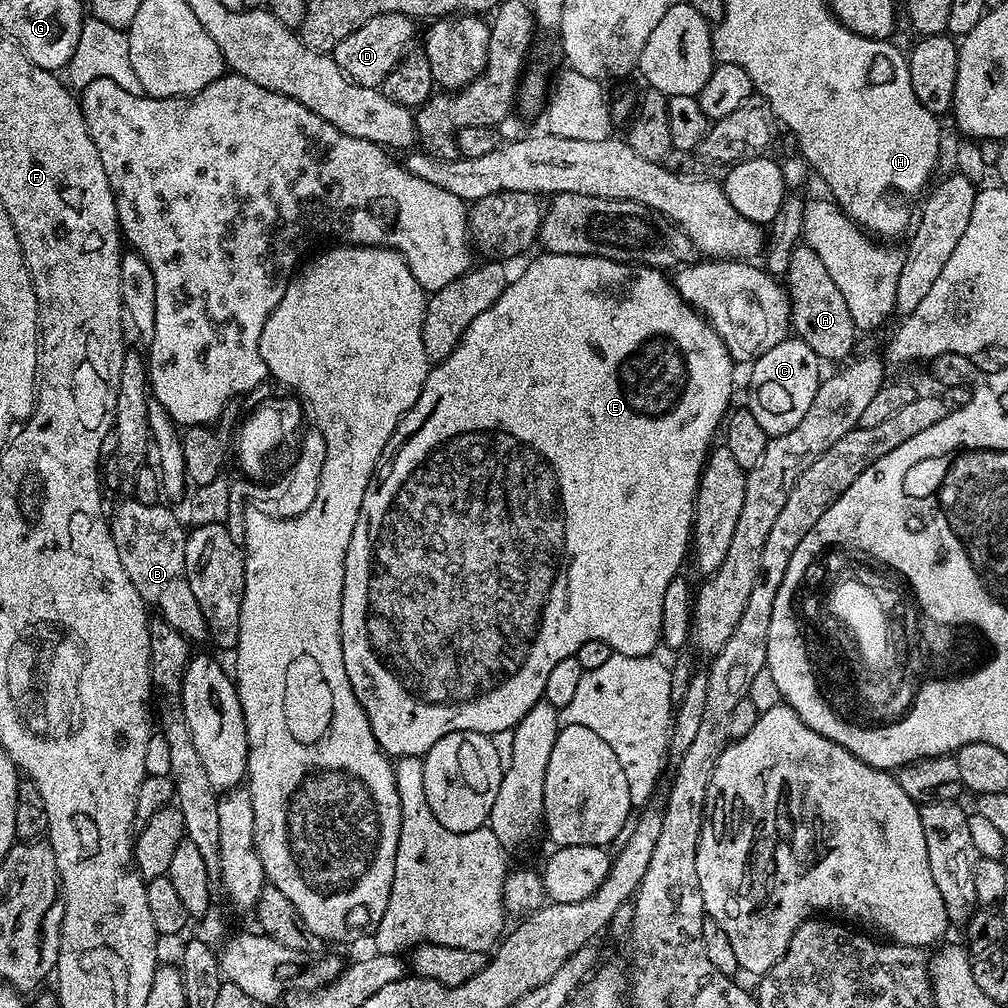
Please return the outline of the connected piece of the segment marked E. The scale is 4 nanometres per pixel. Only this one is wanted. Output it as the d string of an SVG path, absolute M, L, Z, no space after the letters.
M540 254L524 268L520 277L513 279L504 288L504 293L490 306L490 310L482 310L470 326L462 334L458 346L445 360L433 363L428 369L428 377L422 386L422 394L418 394L418 402L398 422L394 434L386 442L382 454L376 463L376 469L368 483L362 498L362 510L358 514L358 522L354 526L354 534L350 538L350 546L344 563L344 585L342 586L342 618L340 619L340 641L342 642L342 662L346 662L346 678L350 678L350 686L368 715L374 738L378 746L389 758L406 756L423 757L425 752L446 734L455 732L483 732L491 734L498 730L513 729L544 695L546 677L554 665L562 662L562 658L576 655L582 642L601 640L612 647L613 653L621 656L650 656L662 644L662 610L664 595L670 582L677 579L680 567L684 564L684 556L690 552L692 535L692 513L696 506L696 488L700 485L700 469L713 443L712 435L717 435L722 421L729 415L728 403L732 400L732 355L726 350L722 338L713 330L712 325L691 308L676 292L673 281L668 280L658 268L648 268L645 264L624 264L620 260L611 260L605 256L575 256L574 254Z

